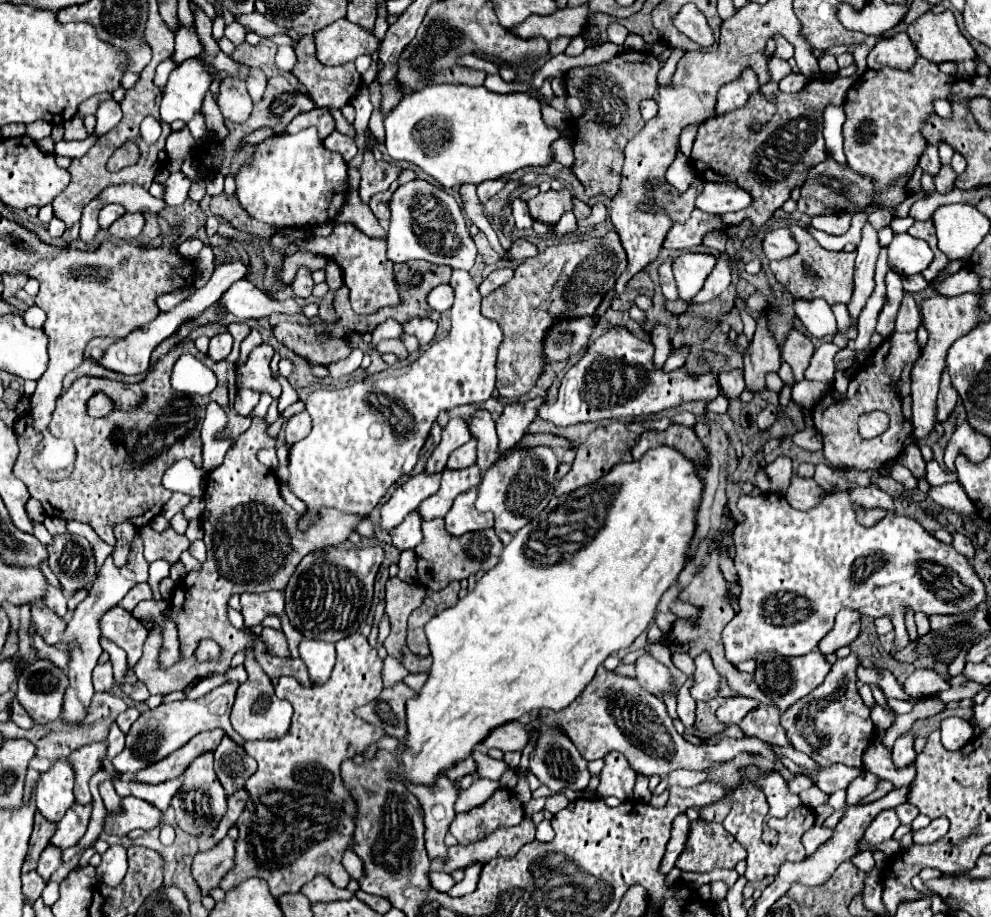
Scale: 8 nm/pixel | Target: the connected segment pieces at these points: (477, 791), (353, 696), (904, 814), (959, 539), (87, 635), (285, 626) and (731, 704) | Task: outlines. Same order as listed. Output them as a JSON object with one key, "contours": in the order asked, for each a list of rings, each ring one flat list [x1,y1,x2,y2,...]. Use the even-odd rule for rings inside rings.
{"contours":[[[476,778,468,790,460,792,454,810,456,812,468,812,470,808,474,808,474,806,482,804,486,798,490,798,496,792,496,788,500,788,498,782,488,780,488,778]],[[360,632,336,642,336,666,326,684,314,686,314,688,302,688,296,684,296,680,290,676,282,676,276,684,276,696,282,700,288,700,294,706,292,726,288,734,280,740,270,742,246,742,246,752,258,762,258,770,248,778,246,790,250,794,250,800,246,802,246,810,238,820,240,838,236,840,236,866,230,870,222,882,222,890,232,890,236,884,248,880,248,878,264,878,270,886,272,896,280,898,288,892,300,892,308,880,314,880,318,874,324,874,336,884,336,888,346,888,350,874,342,866,344,852,352,846,352,836,356,830,356,800,352,798,350,790,342,782,340,764,344,760,352,760,358,754,364,754,370,744,376,744,380,738,384,738,386,732,380,732,380,728,364,722,356,716,356,708,376,700,382,692,382,658,378,656,376,648,372,648],[328,750,334,750,334,754,326,754]],[[900,804,900,806,896,808,896,814,898,814,898,818,900,818,902,824,910,826,912,820,918,816,918,808,912,806,912,804]],[[954,532,952,536,954,536,952,546,954,546,956,550,960,550,966,558,972,560,972,556,974,556,974,544,972,544,972,540,970,540,968,536,964,536,964,534,958,534,958,532]],[[136,536,134,544,132,544,132,550,130,550,128,564,122,566,122,568,116,568,112,556,108,556,102,566,102,570,100,570,100,578,90,588,90,594,72,612,68,628,64,630,64,636,62,636,62,642,66,642,72,648,70,650,70,670,68,670,70,686,68,686,66,696,64,696,64,712,62,712,62,718,66,722,80,722,84,718,86,708,90,706,90,700,92,700,92,694,94,694,90,674,92,674,92,670,94,670,94,666,96,666,96,662,98,662,98,658,102,654,100,626,98,626,100,616,106,610,110,610,112,606,116,606,132,586,136,586,140,582,146,582,146,580,148,580,148,562,142,556,142,540]],[[286,614,280,616,280,620,282,620,282,630,284,630,284,634,286,634,286,638,288,638,288,644,290,644,290,658,298,658,298,642,300,642,304,636,290,624,290,620,288,620]],[[736,696,736,698,726,698,724,704,716,710,716,716,722,724,738,724,752,708,756,708,760,702,752,700,752,698,744,698,744,696]]]}

